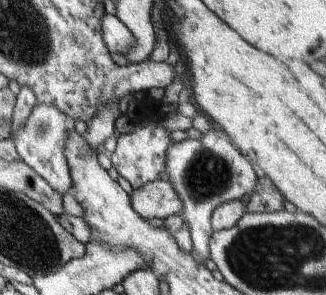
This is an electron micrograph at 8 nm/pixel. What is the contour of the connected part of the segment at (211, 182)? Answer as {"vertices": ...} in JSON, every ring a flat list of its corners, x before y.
{"vertices":[[218,128,202,133,198,139,185,139,173,142,166,157,166,174,164,177,174,185,174,191,184,203,181,217,188,225,194,253,191,256,196,263,203,265,210,259,208,243,214,232,211,215,213,211,230,201,240,201,258,185,258,176,250,162,232,145,229,138]]}

